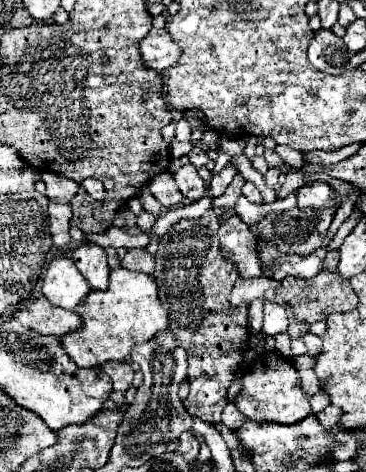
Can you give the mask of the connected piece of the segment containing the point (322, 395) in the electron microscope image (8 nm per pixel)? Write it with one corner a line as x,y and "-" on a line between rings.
319,390
319,392
317,392
309,402
311,402
313,412
321,412
325,406
329,406
329,404
331,404
331,398
329,398
329,394
327,394
327,392

